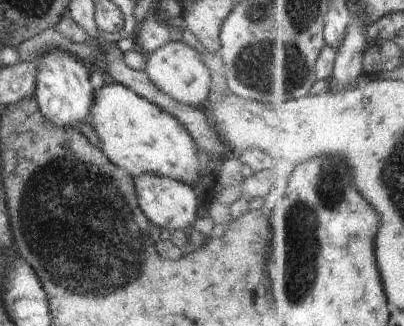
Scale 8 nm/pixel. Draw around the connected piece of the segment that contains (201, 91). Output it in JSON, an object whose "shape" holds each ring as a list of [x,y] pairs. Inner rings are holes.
{"shape":[[[166,42],[156,51],[146,55],[145,72],[164,93],[178,103],[204,109],[211,93],[211,73],[203,55],[183,42]]]}

